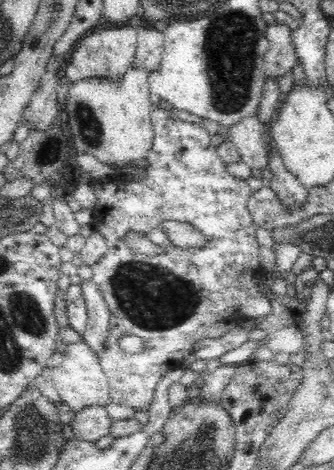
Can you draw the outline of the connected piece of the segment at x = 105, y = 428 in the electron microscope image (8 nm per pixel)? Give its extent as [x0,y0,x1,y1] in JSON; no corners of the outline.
[70,405,114,443]

